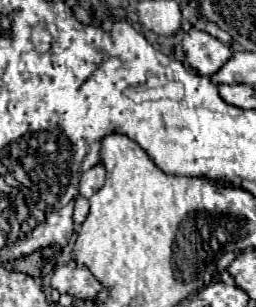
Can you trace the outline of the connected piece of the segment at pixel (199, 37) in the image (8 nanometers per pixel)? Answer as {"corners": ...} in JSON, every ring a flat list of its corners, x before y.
{"corners":[[195,27,187,31,183,39,183,51,185,51,189,65,199,75,207,75,207,77,215,75,233,55,231,47,223,45,219,39]]}

